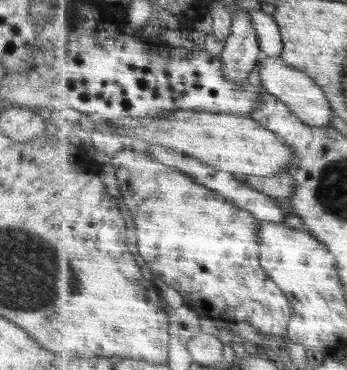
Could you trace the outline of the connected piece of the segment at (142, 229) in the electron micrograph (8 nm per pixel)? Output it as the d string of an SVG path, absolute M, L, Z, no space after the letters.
M125 148L112 159L112 163L118 167L123 200L132 211L138 229L140 247L137 253L142 253L142 258L148 261L147 266L158 271L164 277L163 280L180 293L185 300L184 305L210 318L221 317L228 323L248 321L258 327L256 329L262 329L262 333L274 333L276 340L284 342L292 316L296 315L295 307L278 287L278 283L268 277L260 263L258 235L262 229L262 220L251 211L236 205L236 202L202 185L193 175L166 165L142 150Z

